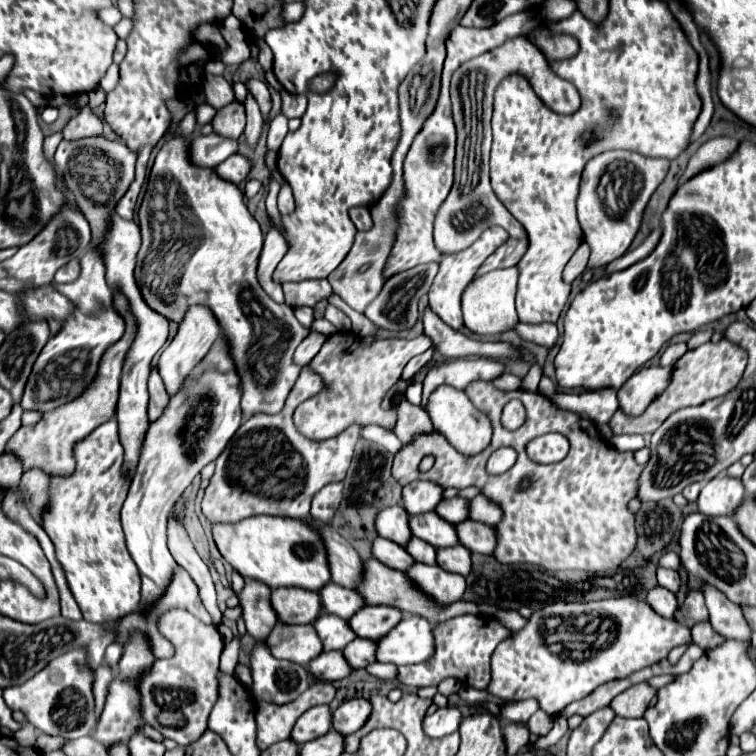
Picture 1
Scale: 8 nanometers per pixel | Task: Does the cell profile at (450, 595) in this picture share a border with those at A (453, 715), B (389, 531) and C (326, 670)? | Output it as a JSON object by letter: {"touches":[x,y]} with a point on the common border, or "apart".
{"A":"apart","B":"apart","C":"apart"}

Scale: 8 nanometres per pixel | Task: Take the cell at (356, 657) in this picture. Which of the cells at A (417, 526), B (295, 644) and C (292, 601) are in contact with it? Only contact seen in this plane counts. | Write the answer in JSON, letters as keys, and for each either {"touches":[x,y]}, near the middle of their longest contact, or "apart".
{"A":"apart","B":"apart","C":"apart"}

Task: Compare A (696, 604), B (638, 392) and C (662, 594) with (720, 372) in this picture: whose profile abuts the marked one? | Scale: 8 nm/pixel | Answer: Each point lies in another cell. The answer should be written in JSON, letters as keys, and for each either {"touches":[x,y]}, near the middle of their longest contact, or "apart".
{"A":"apart","B":{"touches":[652,401]},"C":"apart"}

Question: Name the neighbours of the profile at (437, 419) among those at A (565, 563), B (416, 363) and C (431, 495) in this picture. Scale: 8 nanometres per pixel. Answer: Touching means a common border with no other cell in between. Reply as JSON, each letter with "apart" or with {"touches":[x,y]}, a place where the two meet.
{"A":{"touches":[485,415]},"B":"apart","C":"apart"}

